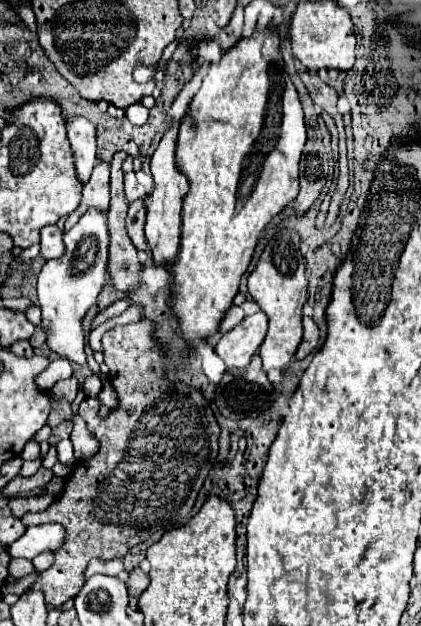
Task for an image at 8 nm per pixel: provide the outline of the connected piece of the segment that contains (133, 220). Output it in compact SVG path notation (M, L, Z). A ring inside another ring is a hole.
M143 199L139 201L133 201L129 205L129 215L127 215L127 231L129 231L129 237L133 241L133 245L141 251L145 251L145 233L143 233L143 227L145 227L145 217L147 217L147 209L143 205Z

